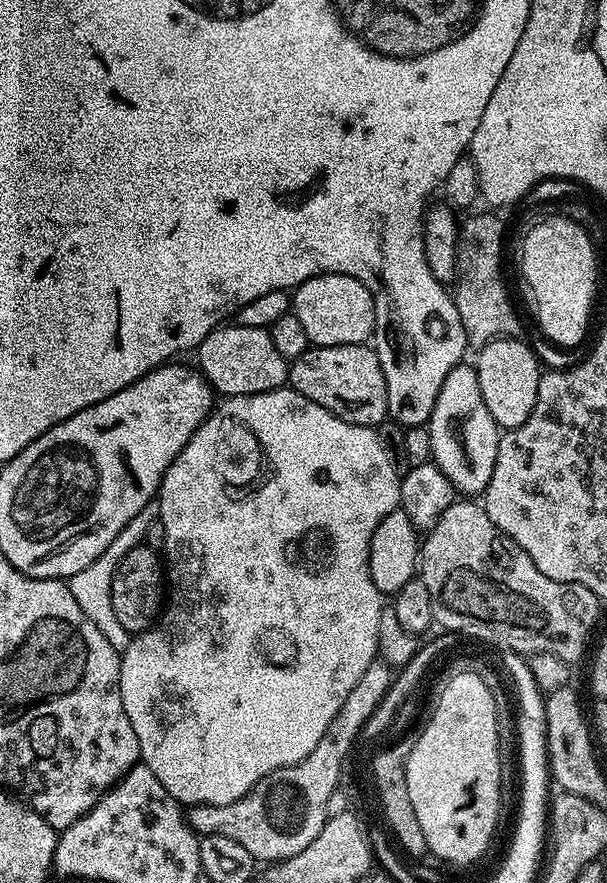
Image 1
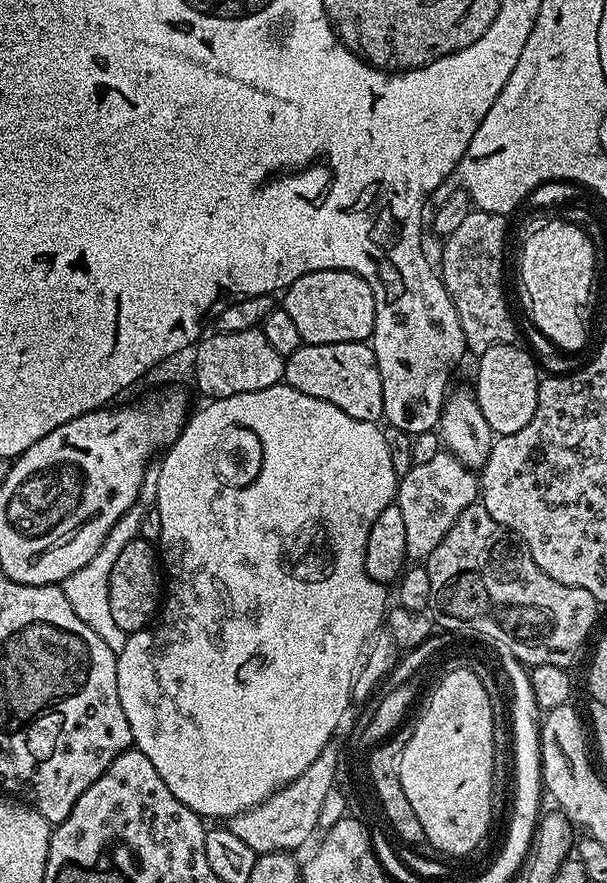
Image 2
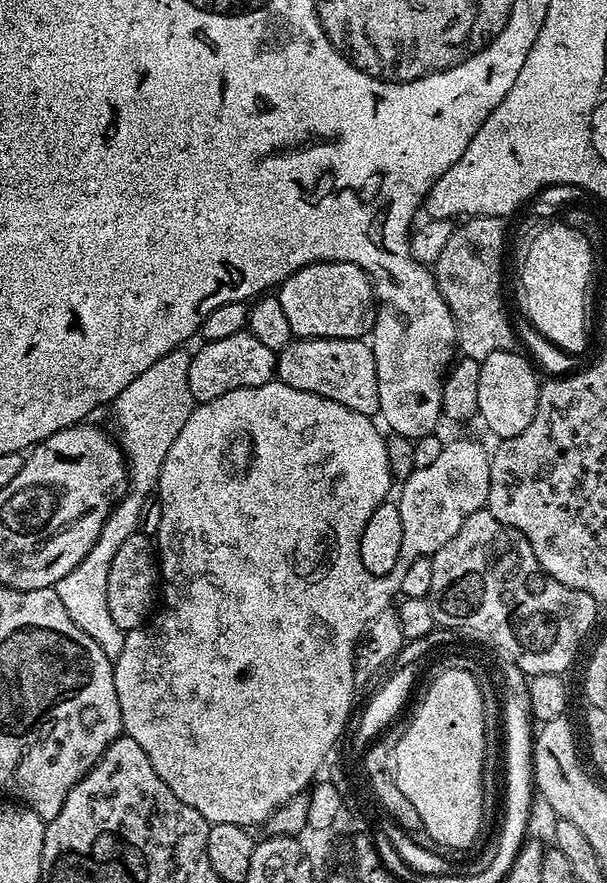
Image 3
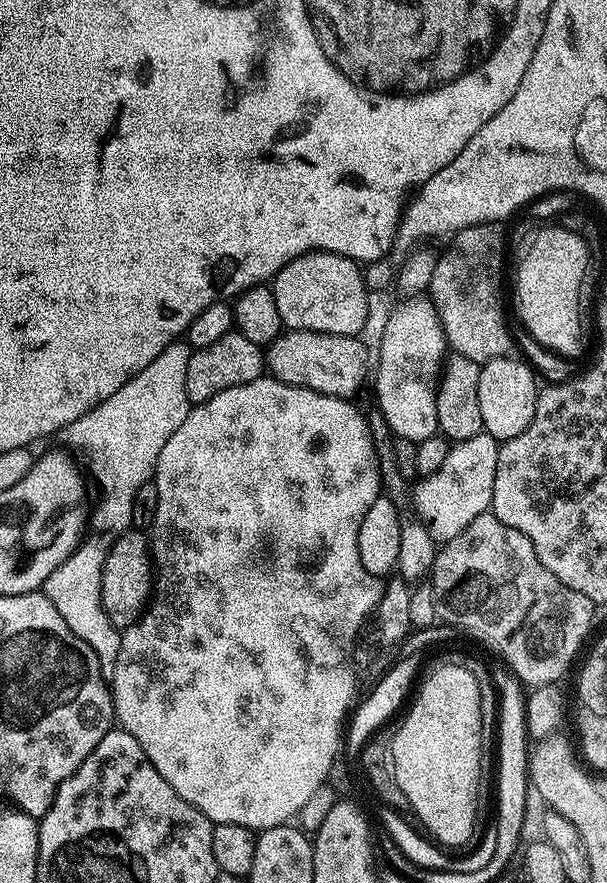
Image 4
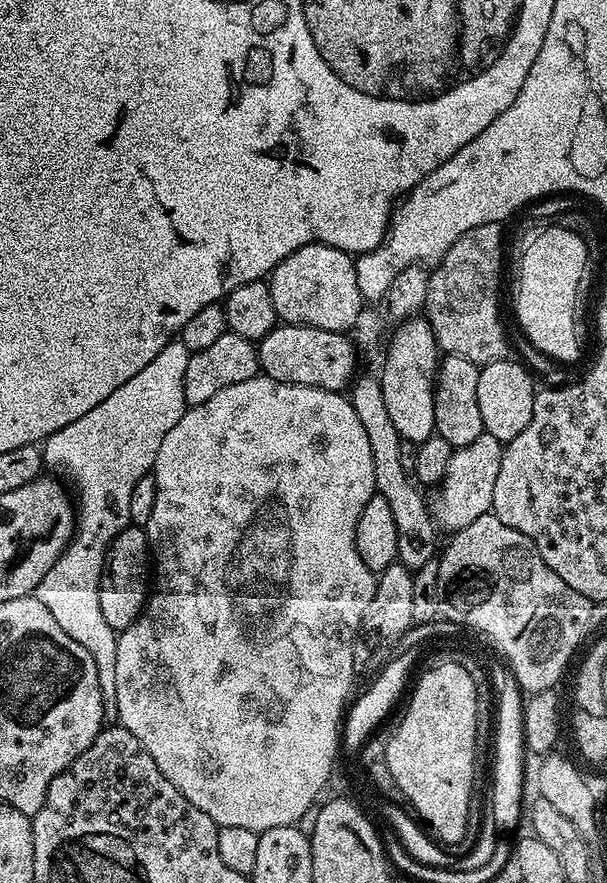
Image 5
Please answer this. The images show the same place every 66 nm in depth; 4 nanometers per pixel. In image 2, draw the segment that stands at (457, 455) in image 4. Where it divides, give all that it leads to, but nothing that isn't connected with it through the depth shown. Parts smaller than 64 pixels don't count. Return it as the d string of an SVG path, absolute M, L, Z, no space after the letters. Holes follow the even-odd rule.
M441 450L427 462L413 464L410 471L397 481L394 503L405 521L406 548L411 561L420 562L437 548L458 514L479 497L479 477L452 453Z

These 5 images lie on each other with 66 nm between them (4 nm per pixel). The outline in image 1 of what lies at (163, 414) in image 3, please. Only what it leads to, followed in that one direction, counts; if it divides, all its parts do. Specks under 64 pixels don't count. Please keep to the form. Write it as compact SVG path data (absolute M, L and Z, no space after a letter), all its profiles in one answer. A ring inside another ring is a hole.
M148 510L139 512L124 527L122 534L118 534L118 538L114 538L114 542L106 550L102 550L102 554L98 558L94 558L94 562L90 562L90 566L86 566L83 572L74 574L67 581L68 589L74 594L74 600L78 602L78 606L82 606L82 614L86 614L86 618L90 618L90 622L94 622L94 626L98 626L98 630L102 630L102 638L106 638L106 642L110 642L110 646L114 646L116 651L121 654L128 648L130 633L126 630L126 626L122 626L122 622L118 622L118 614L114 614L112 583L122 558L126 558L129 550L137 547L145 539L147 528L154 521L153 513L152 515L150 513L151 511Z

